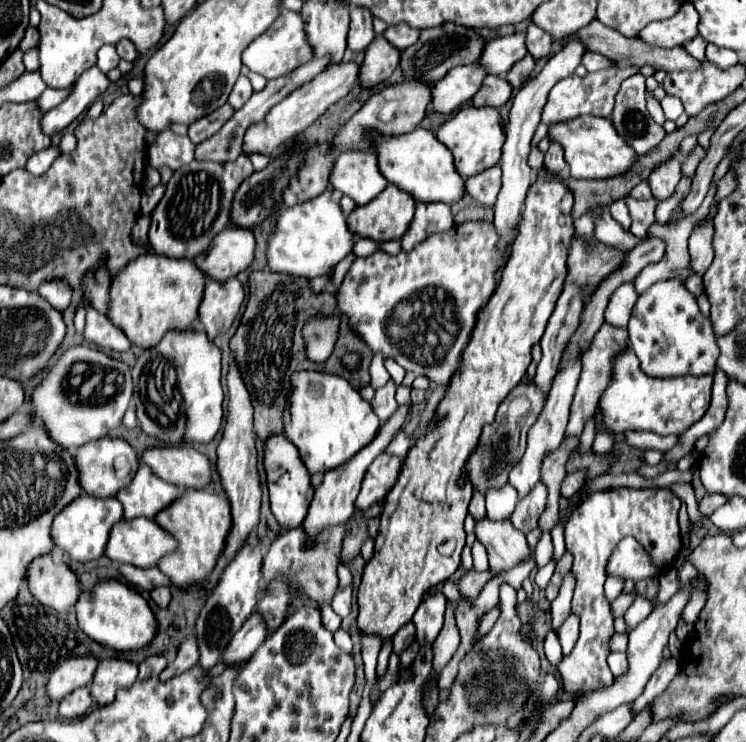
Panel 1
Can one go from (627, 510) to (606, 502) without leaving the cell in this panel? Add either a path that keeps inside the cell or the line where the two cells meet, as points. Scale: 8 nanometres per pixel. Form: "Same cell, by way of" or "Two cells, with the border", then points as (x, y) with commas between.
Same cell, by way of (626, 511), (607, 522)

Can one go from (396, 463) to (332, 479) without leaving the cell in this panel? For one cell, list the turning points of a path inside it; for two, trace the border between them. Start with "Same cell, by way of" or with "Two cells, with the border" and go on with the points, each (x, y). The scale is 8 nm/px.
Two cells, with the border (356, 509), (355, 502), (359, 495), (364, 475), (373, 463), (373, 460), (385, 452)

